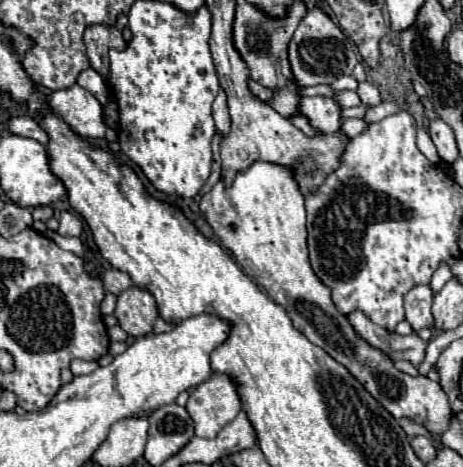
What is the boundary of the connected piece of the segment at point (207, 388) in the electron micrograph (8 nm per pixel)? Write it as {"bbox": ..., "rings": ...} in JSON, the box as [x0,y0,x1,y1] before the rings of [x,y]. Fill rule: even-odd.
{"bbox":[186,375,240,437],"rings":[[[212,375],[194,387],[186,411],[194,421],[196,437],[216,437],[218,431],[240,413],[240,397],[228,375]]]}

